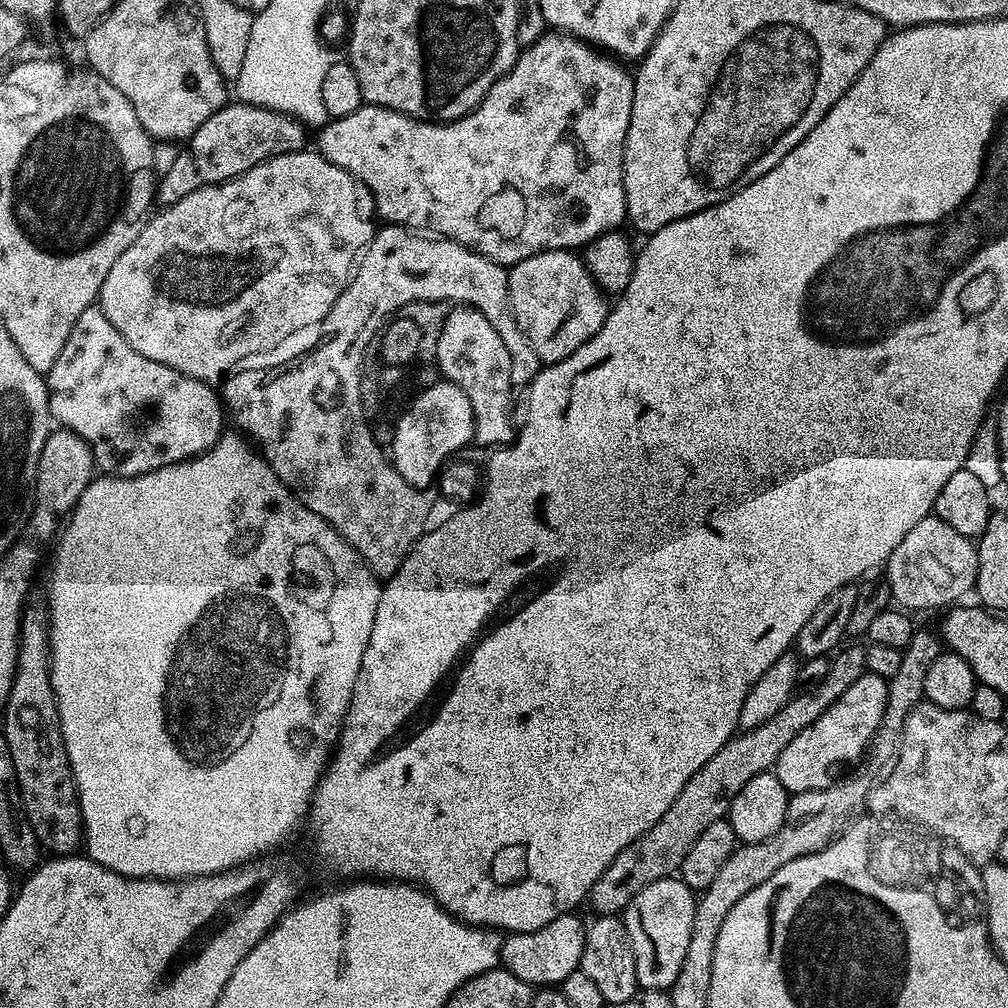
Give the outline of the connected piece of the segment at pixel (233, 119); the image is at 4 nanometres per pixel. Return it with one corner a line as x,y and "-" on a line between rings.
229,102
214,114
210,114
210,118
206,118
206,122
202,122
202,126
198,126
196,133
177,151
170,170
159,177
155,203
167,206
174,202
182,202
182,198
186,198
186,194
194,194
194,190
202,190
206,186
225,184
227,180
246,174
251,168
270,158
278,158
282,154
291,152
303,152
306,148
304,132
306,132
305,125
292,116
272,112
270,109
260,108
258,105

